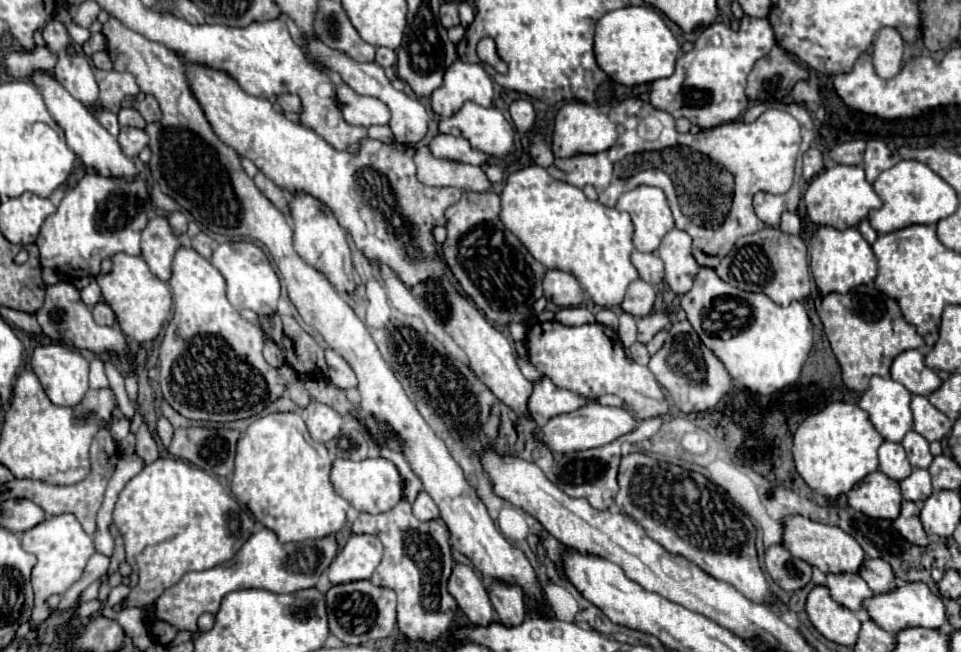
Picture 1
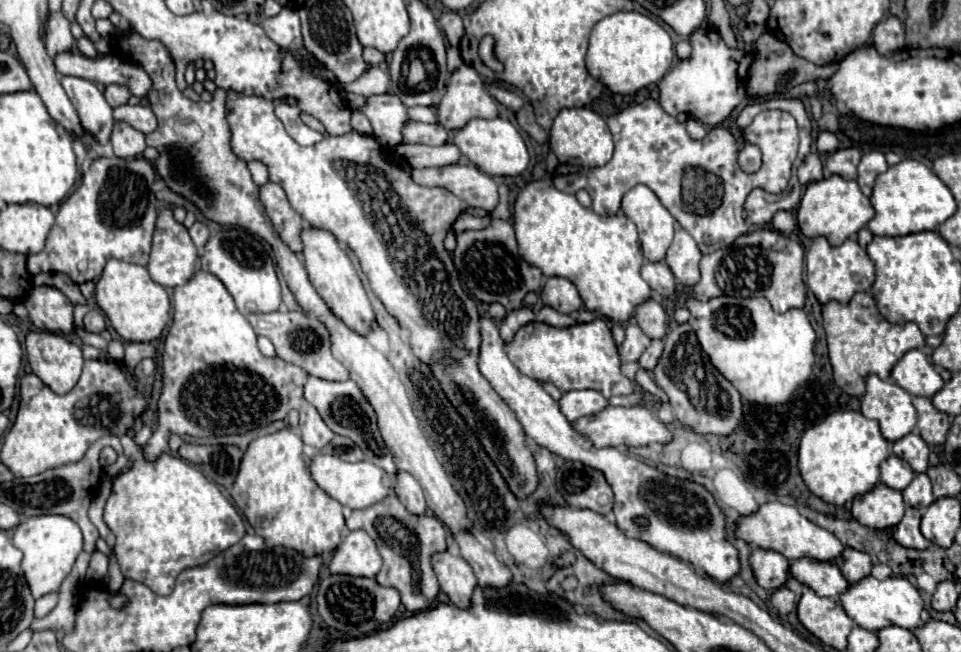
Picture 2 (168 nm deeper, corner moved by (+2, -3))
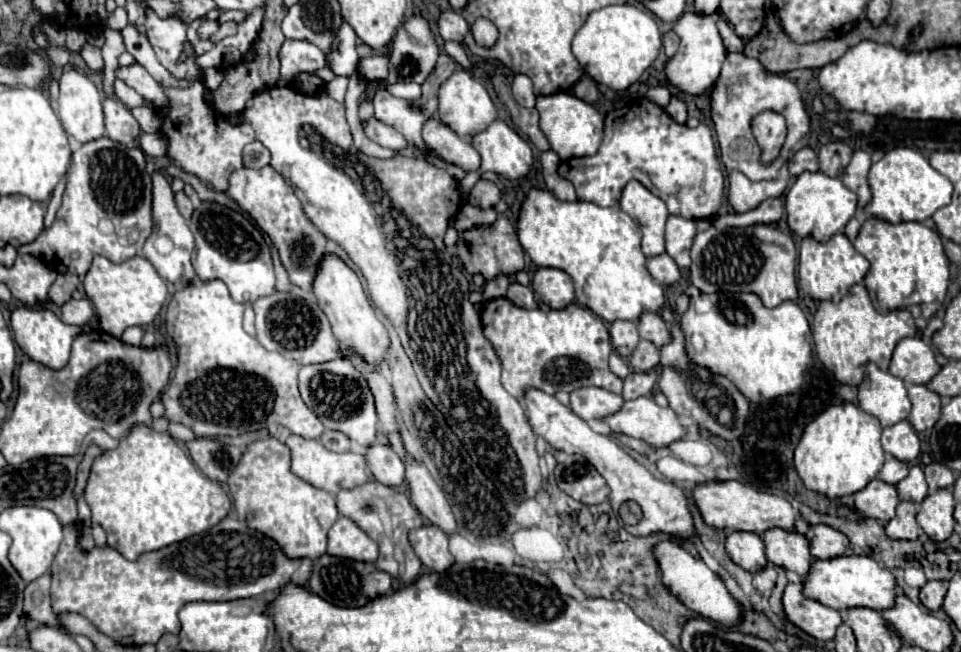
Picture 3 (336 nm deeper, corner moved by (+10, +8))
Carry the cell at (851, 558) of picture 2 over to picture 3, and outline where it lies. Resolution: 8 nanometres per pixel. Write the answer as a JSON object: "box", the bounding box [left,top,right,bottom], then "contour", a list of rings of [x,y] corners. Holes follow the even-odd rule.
{"box":[808,524,850,560],"contour":[[[824,524],[810,526],[808,538],[812,544],[812,556],[816,556],[818,560],[840,558],[850,548],[850,540],[846,534],[834,530],[830,526],[824,526]]]}

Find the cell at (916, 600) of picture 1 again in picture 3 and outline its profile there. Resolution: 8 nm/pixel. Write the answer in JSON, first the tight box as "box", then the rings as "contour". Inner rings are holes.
{"box":[804,554,898,612],"contour":[[[848,554],[836,560],[816,560],[816,564],[812,564],[812,572],[808,572],[804,580],[804,594],[834,610],[872,608],[880,612],[892,608],[898,598],[896,578],[888,568],[882,568],[870,556],[848,556]]]}

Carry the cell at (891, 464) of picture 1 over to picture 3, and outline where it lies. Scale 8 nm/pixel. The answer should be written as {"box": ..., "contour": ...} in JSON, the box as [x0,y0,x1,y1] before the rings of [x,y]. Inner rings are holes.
{"box":[878,456,908,484],"contour":[[[886,456],[886,462],[882,470],[878,472],[878,478],[884,480],[886,484],[898,484],[904,476],[908,476],[908,464],[902,460],[896,460],[894,456]]]}

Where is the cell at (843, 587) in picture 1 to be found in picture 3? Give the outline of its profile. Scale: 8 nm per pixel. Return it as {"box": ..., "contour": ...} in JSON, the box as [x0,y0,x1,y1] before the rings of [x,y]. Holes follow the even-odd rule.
{"box":[764,528,816,576],"contour":[[[772,528],[772,532],[764,532],[766,556],[768,562],[784,568],[794,570],[800,576],[806,576],[812,562],[816,560],[810,554],[810,542],[806,536],[798,532],[780,532],[780,528]]]}

